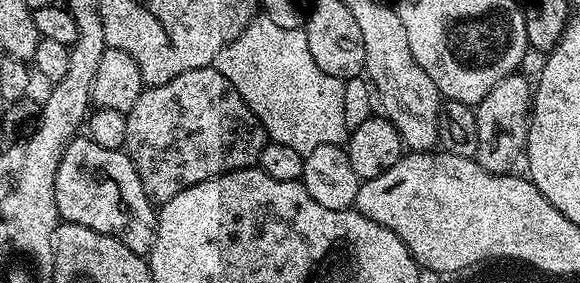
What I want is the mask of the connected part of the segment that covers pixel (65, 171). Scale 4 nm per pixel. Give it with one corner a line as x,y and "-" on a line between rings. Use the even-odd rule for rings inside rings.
77,138
64,147
54,178
54,202
61,221
86,226
118,238
134,254
147,257
156,241
157,209
142,190
142,178
134,170
127,152
98,146
98,142

